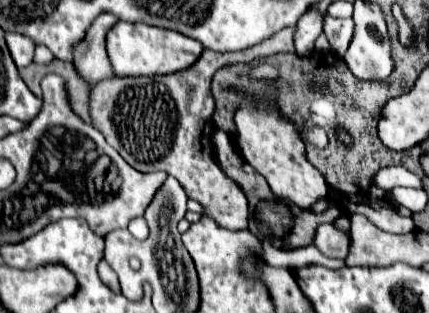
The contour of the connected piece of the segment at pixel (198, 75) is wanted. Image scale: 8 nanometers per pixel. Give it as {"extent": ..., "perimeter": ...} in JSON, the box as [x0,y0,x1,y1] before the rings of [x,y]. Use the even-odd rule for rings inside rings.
{"extent":[91,28,295,230],"perimeter":[[[285,28],[273,38],[251,46],[241,52],[219,54],[205,50],[201,58],[187,70],[165,74],[165,76],[111,76],[105,82],[99,82],[91,94],[91,116],[95,128],[101,130],[109,146],[113,146],[129,166],[139,172],[163,170],[179,180],[183,190],[191,200],[197,200],[205,206],[205,214],[215,218],[227,230],[245,230],[249,220],[247,198],[243,190],[227,178],[217,166],[213,154],[213,96],[209,84],[213,74],[221,66],[237,62],[253,62],[255,58],[295,52],[293,46],[295,28]]]}

